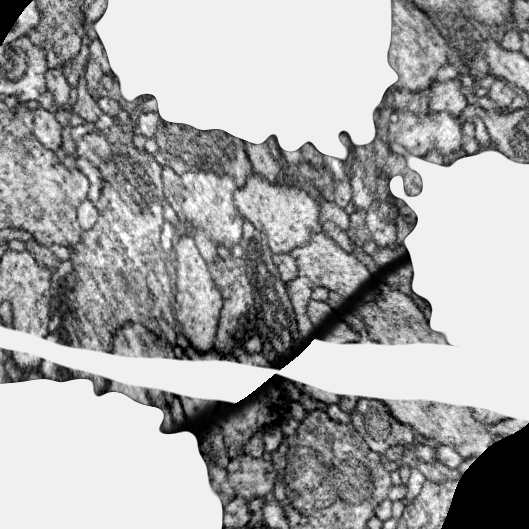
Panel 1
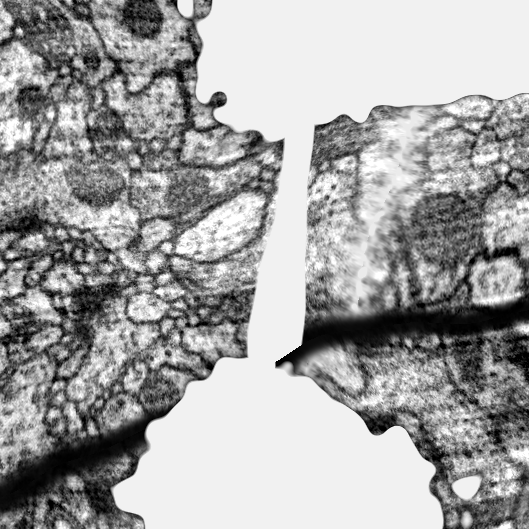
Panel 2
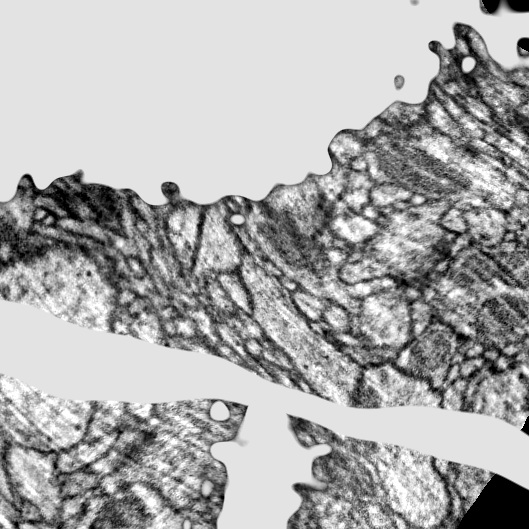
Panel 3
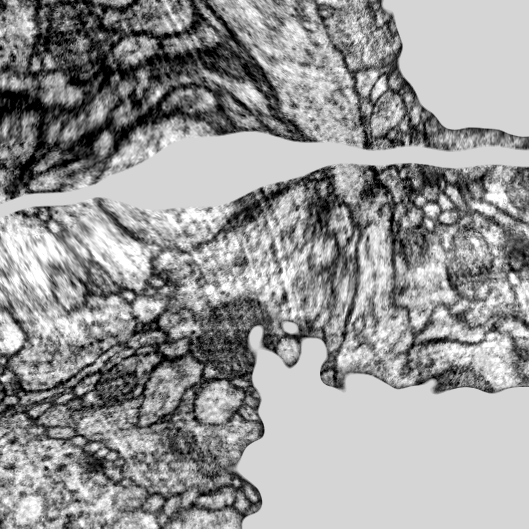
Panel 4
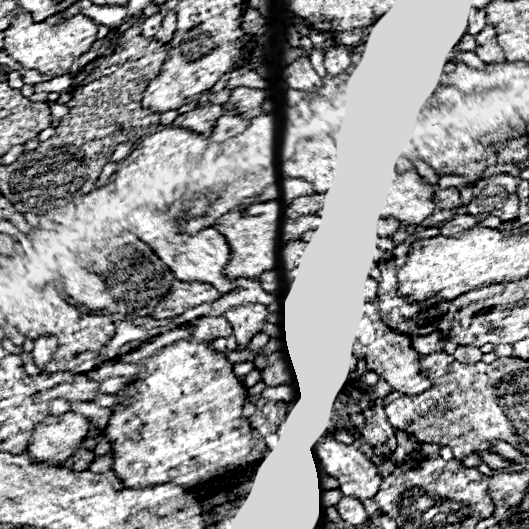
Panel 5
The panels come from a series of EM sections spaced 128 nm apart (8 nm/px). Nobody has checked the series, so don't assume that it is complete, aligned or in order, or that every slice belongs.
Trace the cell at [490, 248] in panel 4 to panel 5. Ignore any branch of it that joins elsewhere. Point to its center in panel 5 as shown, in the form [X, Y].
[497, 198]

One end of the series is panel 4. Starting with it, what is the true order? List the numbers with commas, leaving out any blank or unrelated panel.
4, 2, 3, 1, 5

